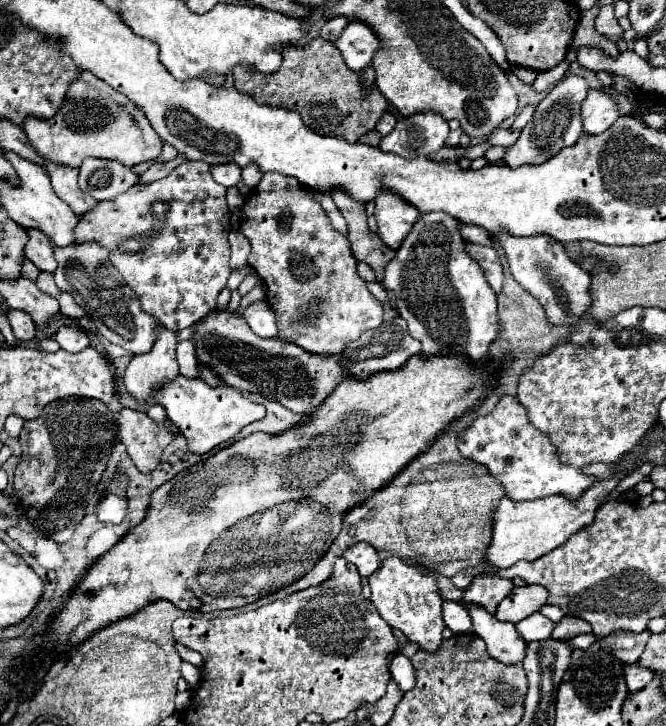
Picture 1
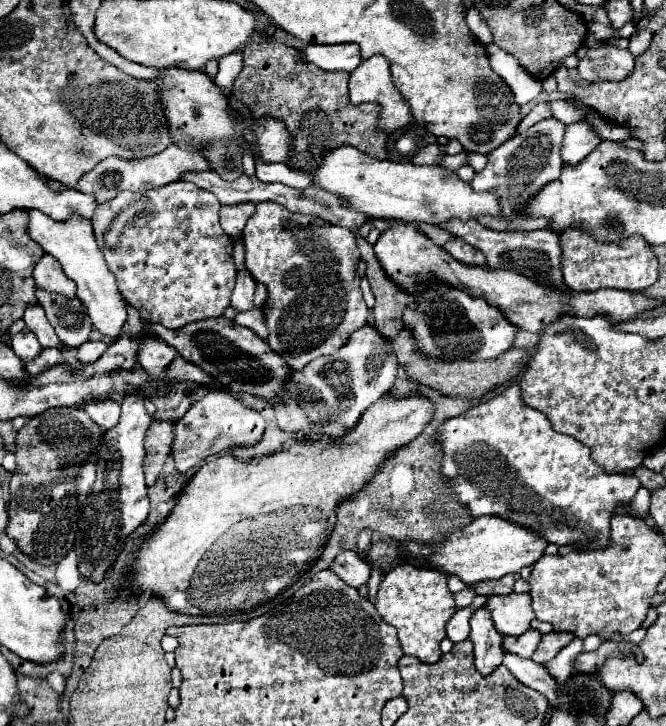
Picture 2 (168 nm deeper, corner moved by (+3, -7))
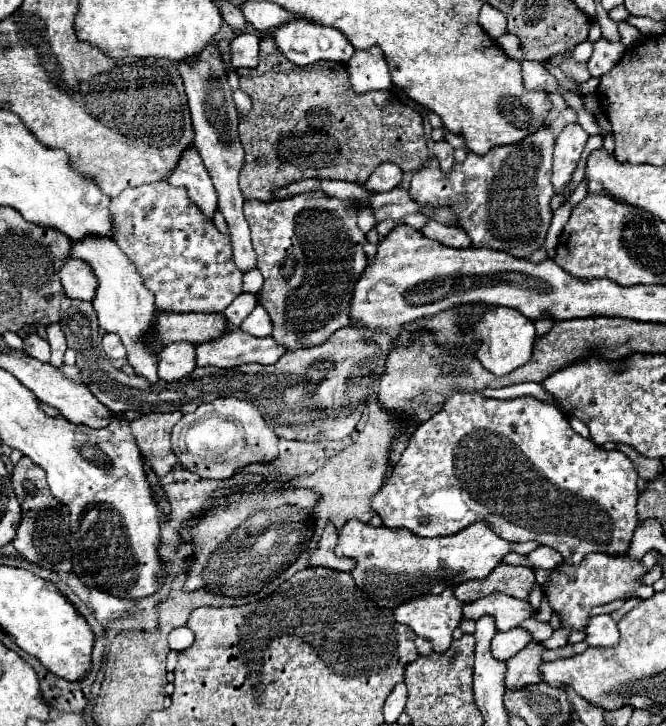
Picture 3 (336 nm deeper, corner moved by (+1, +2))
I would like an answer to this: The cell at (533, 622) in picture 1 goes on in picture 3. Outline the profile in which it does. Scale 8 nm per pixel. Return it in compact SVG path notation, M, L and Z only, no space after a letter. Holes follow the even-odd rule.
M514 628L508 632L496 632L496 636L492 640L492 654L500 660L508 660L508 658L516 656L530 640L532 640L532 636L524 628Z

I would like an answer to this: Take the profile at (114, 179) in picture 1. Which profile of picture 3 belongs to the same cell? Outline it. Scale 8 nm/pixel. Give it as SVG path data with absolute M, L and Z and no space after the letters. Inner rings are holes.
M188 146L182 152L178 164L174 166L174 172L170 172L170 176L166 176L166 182L172 186L188 188L190 200L194 200L194 204L206 216L212 218L214 210L218 208L216 190L210 180L210 174L206 172L206 166L202 164L202 158L198 156L198 150L194 146Z

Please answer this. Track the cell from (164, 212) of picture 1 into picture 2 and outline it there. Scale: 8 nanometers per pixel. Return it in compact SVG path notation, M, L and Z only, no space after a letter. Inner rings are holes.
M174 181L172 185L166 185L164 189L146 189L146 191L136 191L136 193L120 191L112 201L98 205L96 217L92 219L98 247L102 249L102 255L106 259L110 271L116 275L120 293L124 293L124 299L140 313L140 319L160 323L168 329L180 329L180 325L188 325L192 321L202 321L202 319L210 319L210 317L220 317L226 311L226 307L230 305L230 295L232 295L234 281L236 281L236 269L232 265L232 239L228 239L228 235L222 231L220 221L218 221L218 211L220 211L220 201L216 199L216 195L212 195L210 191L200 189L188 181Z

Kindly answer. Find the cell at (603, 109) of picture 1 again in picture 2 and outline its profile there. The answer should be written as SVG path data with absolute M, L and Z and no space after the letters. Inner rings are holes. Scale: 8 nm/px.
M578 121L566 127L560 157L564 165L578 165L588 153L592 153L600 143L600 137L588 127L588 123Z

